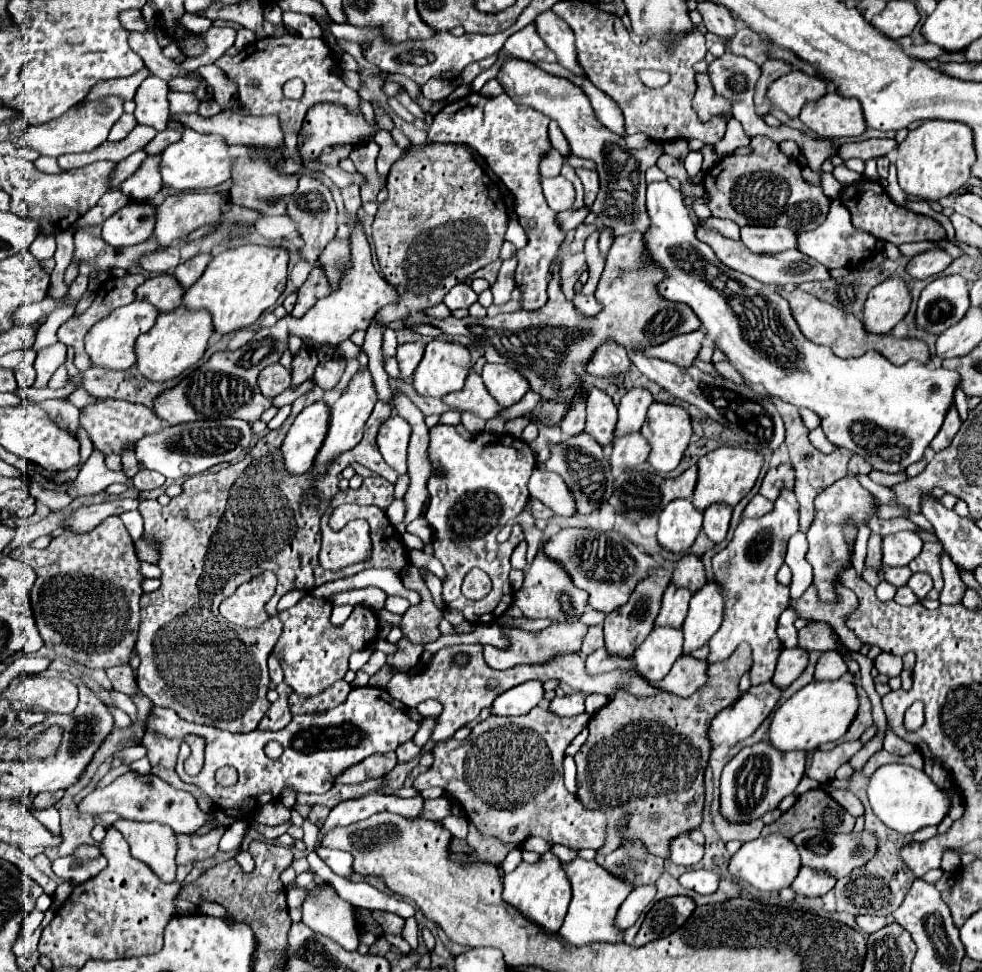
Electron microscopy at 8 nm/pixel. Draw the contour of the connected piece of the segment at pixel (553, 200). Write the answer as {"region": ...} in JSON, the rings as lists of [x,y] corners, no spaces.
{"region":[[[553,177],[553,179],[541,179],[543,195],[553,211],[567,211],[573,207],[575,201],[575,189],[565,177]]]}

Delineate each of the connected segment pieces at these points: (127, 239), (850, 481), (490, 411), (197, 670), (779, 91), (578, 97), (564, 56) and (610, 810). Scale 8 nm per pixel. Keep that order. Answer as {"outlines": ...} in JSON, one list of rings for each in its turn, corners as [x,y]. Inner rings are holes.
{"outlines":[[[[129,203],[103,223],[103,241],[111,247],[129,247],[145,241],[153,233],[155,205]]],[[[847,475],[839,481],[835,481],[833,485],[829,485],[823,493],[819,493],[815,497],[815,519],[805,533],[807,541],[809,541],[809,549],[807,549],[805,559],[813,567],[813,585],[817,587],[819,601],[823,601],[823,603],[837,601],[837,595],[839,595],[837,583],[841,583],[839,569],[847,569],[847,565],[851,565],[851,545],[843,539],[843,533],[847,529],[847,521],[851,521],[855,529],[859,529],[859,525],[865,523],[871,529],[871,533],[879,533],[883,537],[889,533],[903,531],[903,529],[917,531],[917,525],[905,517],[879,519],[875,497],[869,491],[865,491],[853,475]]],[[[473,371],[467,375],[465,387],[461,391],[449,393],[447,397],[443,397],[443,401],[453,407],[453,409],[461,409],[461,411],[471,411],[481,419],[493,419],[503,407],[487,393],[481,375],[475,375]]],[[[313,387],[313,391],[293,403],[285,423],[277,431],[269,431],[241,461],[217,473],[187,477],[183,491],[169,505],[161,507],[155,499],[139,503],[139,513],[145,521],[143,539],[147,543],[159,543],[157,567],[161,569],[161,587],[141,595],[141,625],[135,645],[141,657],[137,683],[153,705],[169,707],[185,721],[213,725],[231,733],[249,733],[265,717],[271,707],[267,699],[267,657],[283,630],[277,617],[277,601],[287,591],[307,591],[321,583],[355,575],[361,569],[393,569],[401,575],[409,567],[403,539],[395,533],[386,513],[374,505],[351,504],[334,509],[329,525],[339,531],[348,521],[365,519],[370,526],[371,559],[338,572],[321,569],[317,559],[321,547],[321,515],[337,495],[337,477],[341,471],[347,465],[360,463],[393,484],[398,480],[397,472],[383,461],[375,443],[379,425],[391,415],[391,405],[383,401],[377,401],[369,415],[361,443],[335,459],[323,479],[311,481],[307,473],[293,477],[283,469],[281,443],[289,423],[309,403],[321,397],[323,389]],[[265,571],[277,575],[275,595],[265,605],[269,621],[251,629],[229,625],[219,613],[219,605],[241,583]]],[[[797,69],[769,85],[767,101],[771,101],[773,107],[785,111],[789,117],[799,117],[799,111],[805,103],[817,101],[825,93],[827,83],[823,79],[809,77]]],[[[507,57],[497,73],[497,81],[501,83],[503,91],[519,105],[533,107],[555,119],[571,145],[571,153],[583,159],[593,159],[597,163],[597,173],[601,177],[601,191],[591,205],[591,211],[597,213],[597,225],[615,229],[615,235],[641,231],[645,233],[649,227],[649,217],[645,211],[645,171],[653,167],[663,153],[657,143],[649,143],[645,149],[631,149],[625,145],[621,135],[615,135],[607,127],[603,127],[595,111],[591,107],[589,97],[581,91],[581,87],[573,85],[569,79],[551,77],[537,65],[529,61],[515,61],[515,57]]],[[[553,11],[541,13],[535,19],[535,25],[537,25],[537,31],[539,31],[541,39],[557,55],[557,63],[563,65],[565,69],[569,69],[573,75],[583,75],[585,77],[585,71],[577,61],[575,37],[573,37],[569,25],[563,23],[561,17],[557,17]]],[[[739,645],[735,653],[727,661],[713,663],[709,667],[709,681],[697,689],[691,697],[675,697],[671,693],[659,693],[655,697],[637,699],[625,691],[617,691],[613,699],[599,709],[589,721],[589,737],[585,745],[575,755],[577,763],[577,799],[585,805],[585,809],[599,809],[607,815],[607,841],[603,849],[597,853],[609,855],[621,845],[619,837],[619,817],[631,813],[629,829],[625,837],[641,839],[649,853],[659,855],[663,859],[669,857],[669,839],[689,833],[699,827],[701,811],[705,801],[703,789],[703,771],[707,767],[711,743],[705,733],[711,725],[711,719],[725,707],[733,705],[739,699],[739,679],[751,667],[751,647]]]]}

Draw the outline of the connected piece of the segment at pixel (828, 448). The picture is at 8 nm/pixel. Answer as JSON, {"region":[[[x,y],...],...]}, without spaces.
{"region":[[[821,427],[813,429],[813,431],[809,433],[809,439],[811,439],[813,447],[817,447],[817,449],[823,451],[823,453],[833,453],[833,451],[837,449],[837,445],[831,445],[831,441],[827,441],[827,437],[825,437],[825,433],[823,433]]]}

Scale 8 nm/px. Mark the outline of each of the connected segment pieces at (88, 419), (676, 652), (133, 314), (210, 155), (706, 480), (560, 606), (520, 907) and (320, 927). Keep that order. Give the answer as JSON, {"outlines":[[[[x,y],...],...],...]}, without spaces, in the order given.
{"outlines":[[[[95,399],[85,409],[81,409],[79,423],[93,441],[93,447],[103,455],[111,455],[111,453],[123,455],[125,451],[133,451],[135,443],[143,439],[143,435],[151,435],[163,429],[163,421],[155,415],[153,409],[119,399]]],[[[653,629],[653,633],[649,633],[649,637],[637,647],[633,665],[645,681],[657,683],[671,671],[675,659],[681,657],[681,647],[683,633],[679,629]]],[[[133,301],[125,307],[111,311],[105,319],[101,319],[97,325],[93,325],[85,337],[85,351],[91,359],[91,367],[115,369],[115,371],[129,369],[135,363],[135,353],[133,353],[135,339],[153,327],[157,315],[159,315],[159,311],[153,305],[149,305],[147,301]]],[[[171,121],[171,129],[177,129],[181,133],[181,139],[173,145],[169,145],[161,153],[161,179],[165,187],[171,187],[175,191],[201,191],[209,187],[217,187],[223,181],[231,177],[229,173],[229,153],[227,143],[221,135],[201,135],[177,121]]],[[[721,447],[701,457],[697,465],[699,479],[693,491],[695,509],[705,511],[713,503],[725,503],[729,507],[735,507],[753,489],[763,465],[763,455],[759,451],[749,451],[743,447]]],[[[541,547],[535,561],[525,571],[525,581],[521,589],[515,593],[515,605],[523,611],[523,615],[533,617],[533,619],[545,617],[557,623],[565,623],[565,621],[575,623],[579,621],[579,617],[583,615],[587,607],[587,593],[575,587],[571,577],[567,577],[563,565],[559,565],[559,561],[549,561],[549,557],[543,553],[543,547]]],[[[547,851],[539,863],[521,863],[513,873],[507,873],[503,881],[503,901],[513,905],[519,913],[523,913],[529,921],[533,921],[547,933],[557,933],[571,901],[571,885],[559,859]]],[[[321,885],[321,891],[311,893],[303,903],[303,919],[315,933],[325,935],[347,951],[355,951],[359,941],[359,923],[353,917],[351,903],[343,901],[331,885]]]]}

